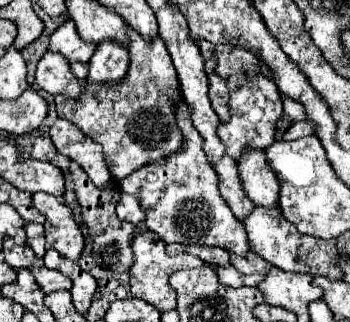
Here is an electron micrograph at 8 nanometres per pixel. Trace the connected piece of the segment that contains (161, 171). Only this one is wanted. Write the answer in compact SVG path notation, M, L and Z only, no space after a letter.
M181 98L175 106L177 126L183 134L183 148L169 154L163 160L151 162L135 174L119 182L125 194L131 194L139 200L141 210L145 212L145 224L165 242L177 242L187 246L219 246L237 256L247 256L251 252L247 242L247 232L243 224L231 214L227 202L223 202L215 170L205 158L203 138L191 122L191 108Z

